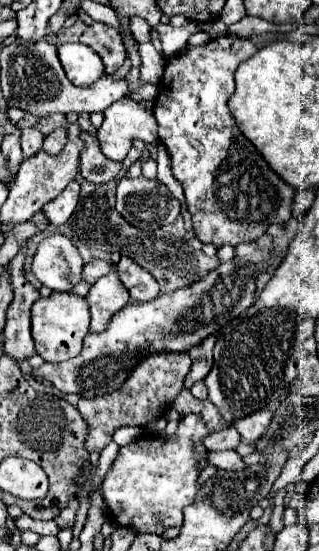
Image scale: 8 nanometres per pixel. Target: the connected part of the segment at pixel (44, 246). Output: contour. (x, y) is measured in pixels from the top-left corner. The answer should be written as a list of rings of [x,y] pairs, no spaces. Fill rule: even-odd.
[[[51,234],[41,240],[33,258],[35,278],[51,290],[71,290],[83,278],[85,262],[73,242],[63,234]],[[69,276],[69,288],[67,288]]]

